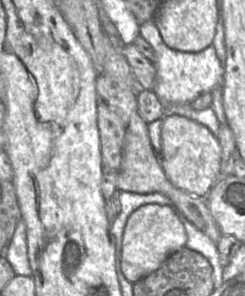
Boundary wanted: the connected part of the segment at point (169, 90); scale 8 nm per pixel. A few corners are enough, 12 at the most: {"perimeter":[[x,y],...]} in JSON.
{"perimeter":[[153,20],[139,35],[154,50],[153,91],[164,107],[222,87],[212,44],[173,50]]}

